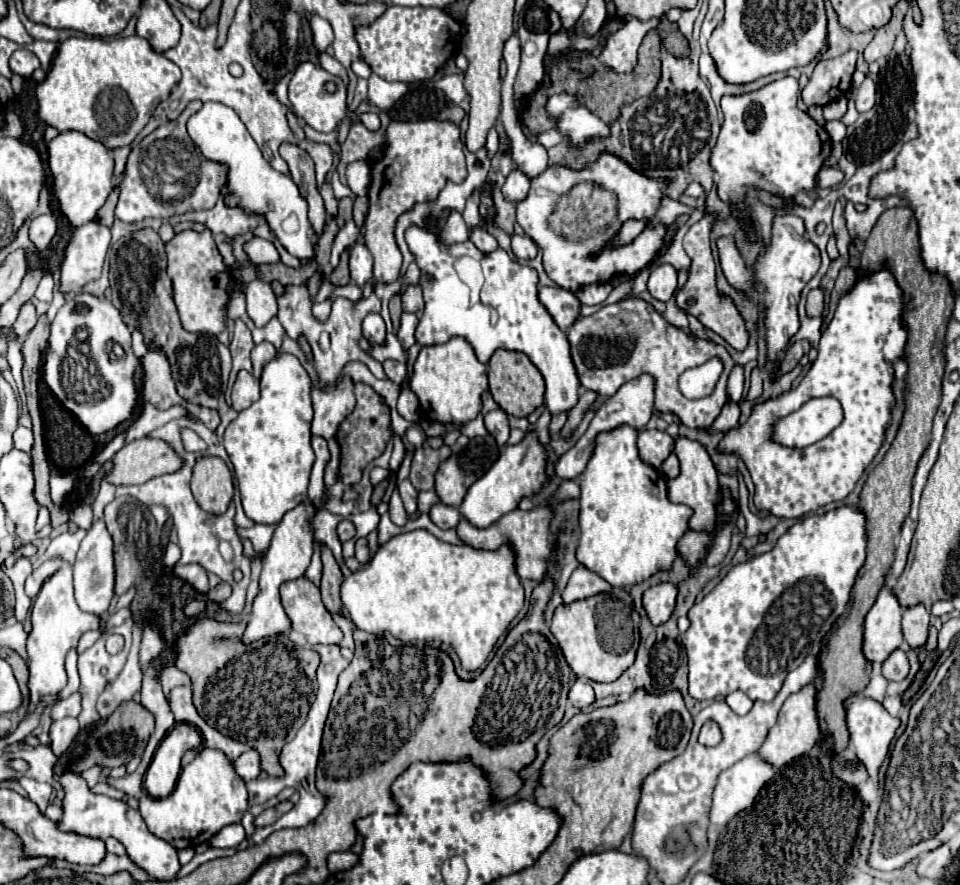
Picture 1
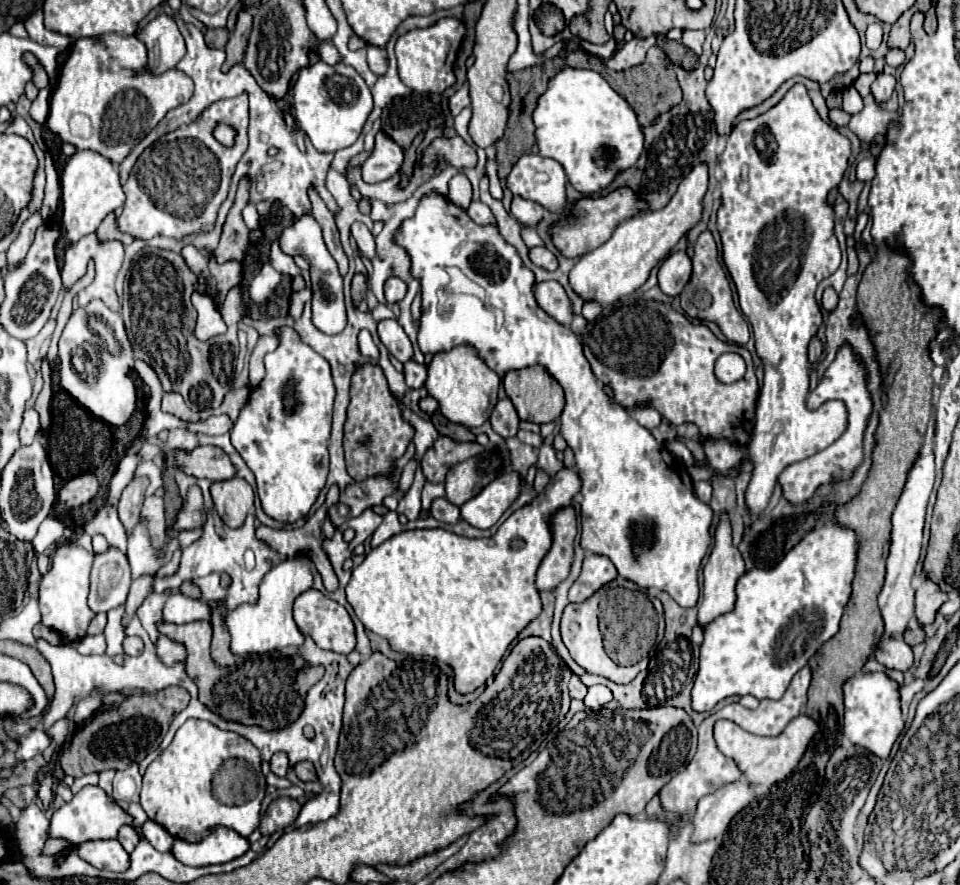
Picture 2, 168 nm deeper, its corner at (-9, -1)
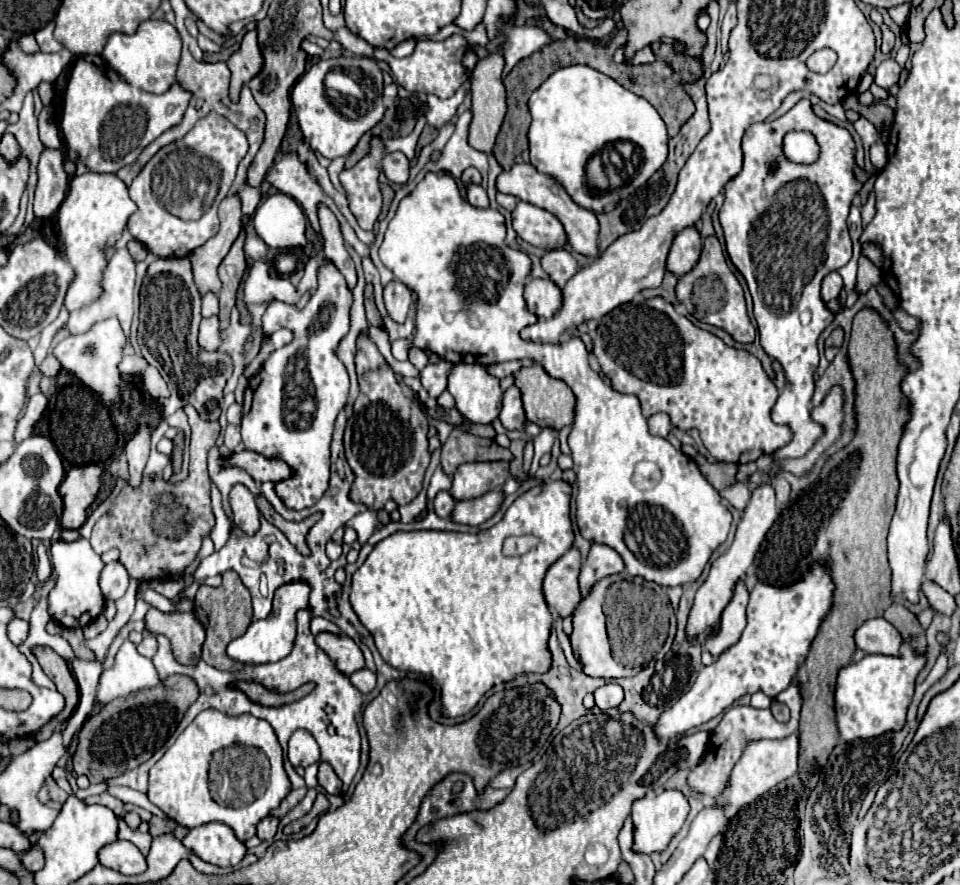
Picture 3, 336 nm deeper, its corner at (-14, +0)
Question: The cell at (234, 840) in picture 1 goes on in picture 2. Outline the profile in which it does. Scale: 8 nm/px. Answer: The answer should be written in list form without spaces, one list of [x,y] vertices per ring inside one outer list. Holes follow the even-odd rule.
[[[217,827],[207,839],[199,843],[187,843],[177,839],[173,843],[173,855],[191,867],[213,865],[213,863],[227,863],[249,849],[249,841],[241,837],[237,831],[227,827]]]

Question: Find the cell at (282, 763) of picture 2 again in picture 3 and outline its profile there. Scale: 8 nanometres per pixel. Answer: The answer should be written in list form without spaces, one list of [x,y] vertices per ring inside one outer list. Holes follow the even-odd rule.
[[[296,730],[292,734],[290,748],[288,748],[288,760],[294,766],[304,766],[304,768],[320,760],[320,748],[310,732]]]

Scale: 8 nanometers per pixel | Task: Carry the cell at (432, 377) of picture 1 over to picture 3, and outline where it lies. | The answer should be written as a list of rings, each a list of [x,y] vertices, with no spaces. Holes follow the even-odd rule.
[[[456,364],[452,368],[452,374],[448,378],[448,390],[456,400],[456,410],[464,414],[474,424],[490,424],[498,418],[502,408],[502,390],[498,384],[498,378],[492,378],[486,368],[476,364]]]

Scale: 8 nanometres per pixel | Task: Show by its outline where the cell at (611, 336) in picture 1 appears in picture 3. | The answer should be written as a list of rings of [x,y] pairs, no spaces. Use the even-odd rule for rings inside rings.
[[[650,298],[642,304],[628,302],[606,314],[598,324],[594,338],[594,356],[598,358],[602,372],[612,382],[612,388],[616,392],[638,396],[642,414],[646,418],[658,412],[666,412],[672,426],[676,426],[678,430],[700,430],[704,446],[718,462],[748,464],[758,460],[762,454],[776,452],[792,440],[790,426],[774,424],[770,418],[778,390],[764,372],[762,362],[754,354],[730,348],[714,334],[694,326],[664,298]]]

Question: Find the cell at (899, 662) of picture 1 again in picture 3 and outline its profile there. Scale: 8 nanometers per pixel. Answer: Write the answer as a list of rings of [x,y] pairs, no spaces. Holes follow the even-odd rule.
[[[884,618],[862,622],[854,632],[856,646],[868,654],[898,654],[902,636]]]

